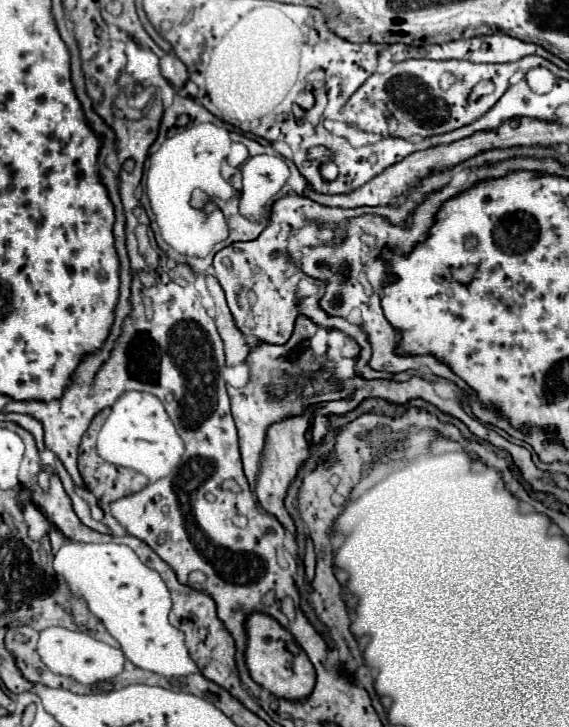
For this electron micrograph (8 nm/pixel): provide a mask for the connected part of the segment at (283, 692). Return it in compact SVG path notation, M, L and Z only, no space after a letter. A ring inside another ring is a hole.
M262 612L248 614L246 622L246 634L248 634L248 646L246 646L246 666L256 684L260 684L264 690L288 698L288 700L300 700L306 698L316 682L314 666L304 654L304 650L298 646L294 636L280 626L274 618Z

